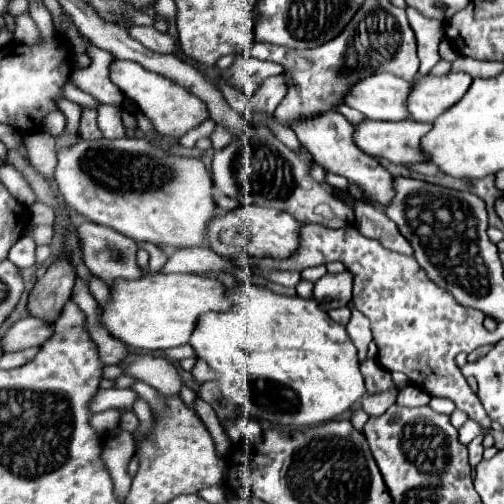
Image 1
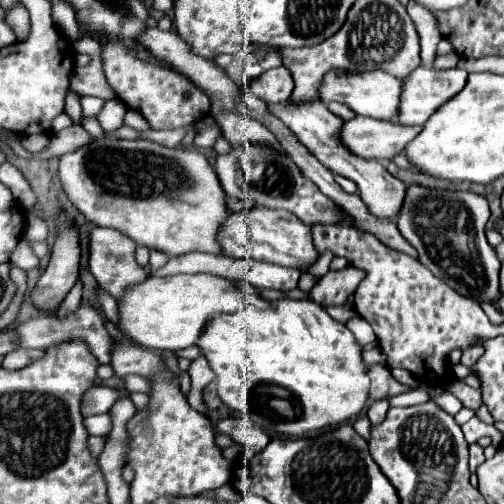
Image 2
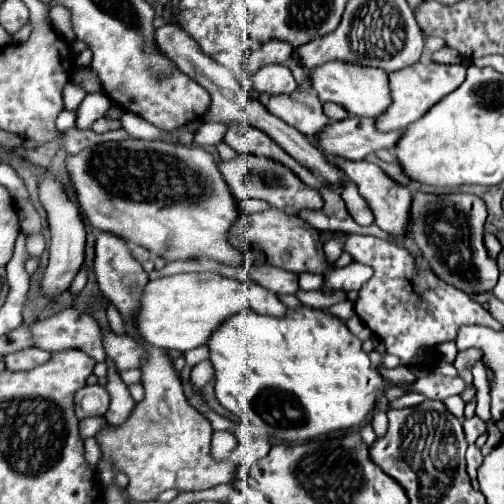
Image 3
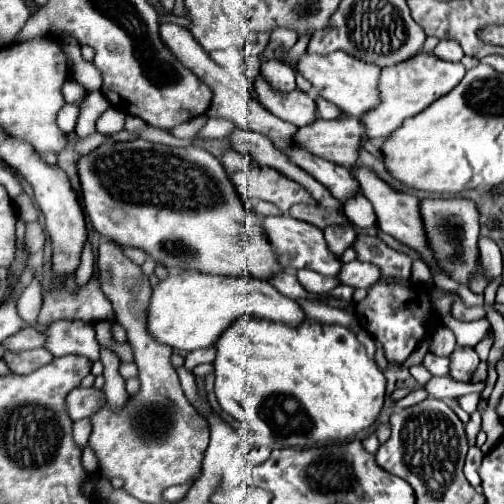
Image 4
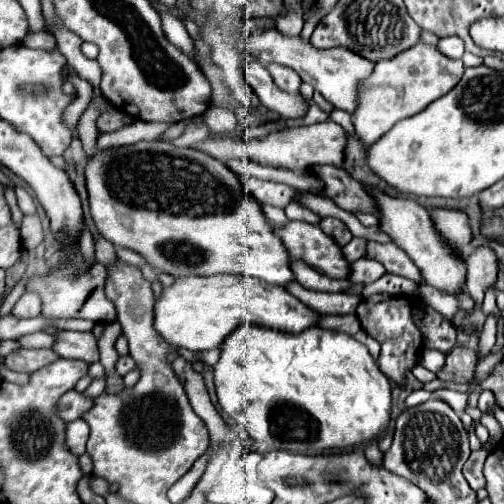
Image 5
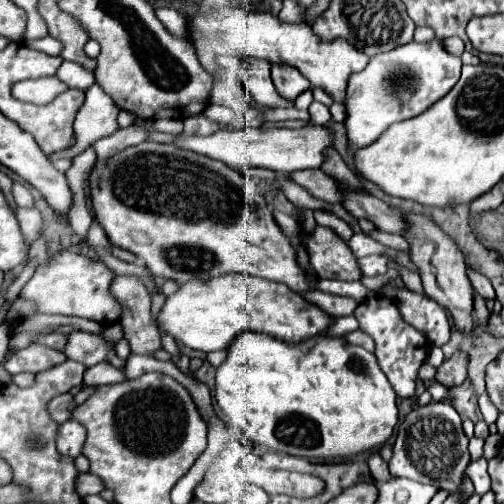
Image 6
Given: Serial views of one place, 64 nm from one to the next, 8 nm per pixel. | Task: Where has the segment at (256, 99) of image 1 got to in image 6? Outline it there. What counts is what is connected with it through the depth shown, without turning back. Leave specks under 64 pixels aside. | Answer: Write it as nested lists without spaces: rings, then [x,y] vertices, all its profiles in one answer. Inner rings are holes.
[[[272,64],[271,79],[276,86],[276,92],[286,100],[296,100],[298,94],[312,86],[310,80],[306,80],[302,72],[298,68],[292,68],[290,64]]]

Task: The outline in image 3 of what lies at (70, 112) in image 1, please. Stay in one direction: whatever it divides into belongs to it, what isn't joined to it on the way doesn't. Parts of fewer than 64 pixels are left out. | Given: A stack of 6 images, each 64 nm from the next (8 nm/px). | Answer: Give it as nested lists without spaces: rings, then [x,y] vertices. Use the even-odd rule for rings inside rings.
[[[68,82],[63,88],[64,108],[76,110],[76,108],[80,106],[80,102],[84,100],[84,96],[86,96],[86,90],[84,90],[84,88],[80,88],[80,86],[74,84],[74,82]]]

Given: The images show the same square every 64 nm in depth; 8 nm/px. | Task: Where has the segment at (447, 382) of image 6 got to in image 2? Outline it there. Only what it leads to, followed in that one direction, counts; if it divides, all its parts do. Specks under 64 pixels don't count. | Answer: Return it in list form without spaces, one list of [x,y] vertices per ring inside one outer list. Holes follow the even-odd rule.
[[[470,346],[470,348],[462,350],[460,364],[464,364],[464,366],[474,366],[482,354],[484,354],[484,348],[482,348],[482,346]]]

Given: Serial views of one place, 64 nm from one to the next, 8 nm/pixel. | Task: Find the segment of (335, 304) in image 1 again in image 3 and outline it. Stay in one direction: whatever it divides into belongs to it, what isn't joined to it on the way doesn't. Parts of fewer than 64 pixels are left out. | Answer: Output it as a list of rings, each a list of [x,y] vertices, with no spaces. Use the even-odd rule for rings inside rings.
[[[352,262],[344,268],[336,268],[336,272],[328,272],[326,276],[326,290],[360,290],[370,278],[374,276],[374,270],[366,264],[360,262]]]

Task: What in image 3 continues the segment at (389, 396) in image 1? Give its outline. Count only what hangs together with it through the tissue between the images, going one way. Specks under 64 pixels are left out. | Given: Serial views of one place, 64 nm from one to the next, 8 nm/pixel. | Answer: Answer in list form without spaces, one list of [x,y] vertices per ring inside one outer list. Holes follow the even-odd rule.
[[[376,412],[376,414],[374,414],[374,418],[372,418],[372,428],[374,428],[374,432],[376,432],[378,438],[386,436],[386,432],[388,432],[388,418],[386,418],[384,412]]]

